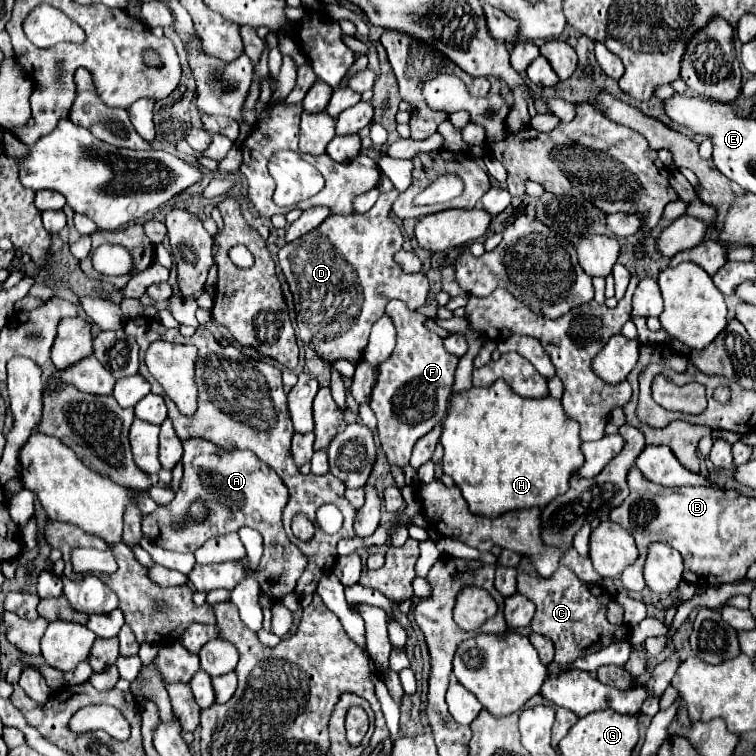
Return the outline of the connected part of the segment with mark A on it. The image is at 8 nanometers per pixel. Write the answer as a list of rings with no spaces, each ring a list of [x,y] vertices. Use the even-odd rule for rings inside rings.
[[[191,439],[183,441],[183,465],[185,475],[179,485],[179,499],[171,501],[167,507],[157,507],[155,513],[143,517],[143,535],[171,551],[179,553],[193,553],[199,549],[207,539],[219,537],[231,531],[239,531],[241,527],[251,527],[259,531],[263,537],[263,557],[253,569],[243,559],[243,569],[247,575],[255,575],[261,587],[261,593],[271,601],[281,601],[287,593],[295,591],[295,585],[299,577],[303,575],[303,569],[309,563],[309,557],[303,555],[285,535],[281,525],[281,511],[287,503],[287,487],[283,481],[269,469],[265,463],[261,463],[251,451],[221,451],[215,449],[213,443],[205,439]],[[195,499],[205,499],[211,515],[202,522],[194,522],[187,516],[187,509]],[[187,521],[181,529],[171,529],[173,523]]]

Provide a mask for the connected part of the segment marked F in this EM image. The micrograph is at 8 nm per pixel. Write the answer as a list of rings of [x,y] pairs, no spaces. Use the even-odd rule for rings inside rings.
[[[389,301],[387,315],[393,319],[397,329],[397,347],[391,357],[377,367],[377,383],[371,395],[371,409],[379,421],[379,441],[391,465],[393,477],[399,487],[405,487],[401,467],[409,463],[411,449],[417,439],[445,419],[459,357],[451,355],[443,347],[443,341],[437,333],[425,329],[423,323],[427,317],[407,309],[403,301]]]

